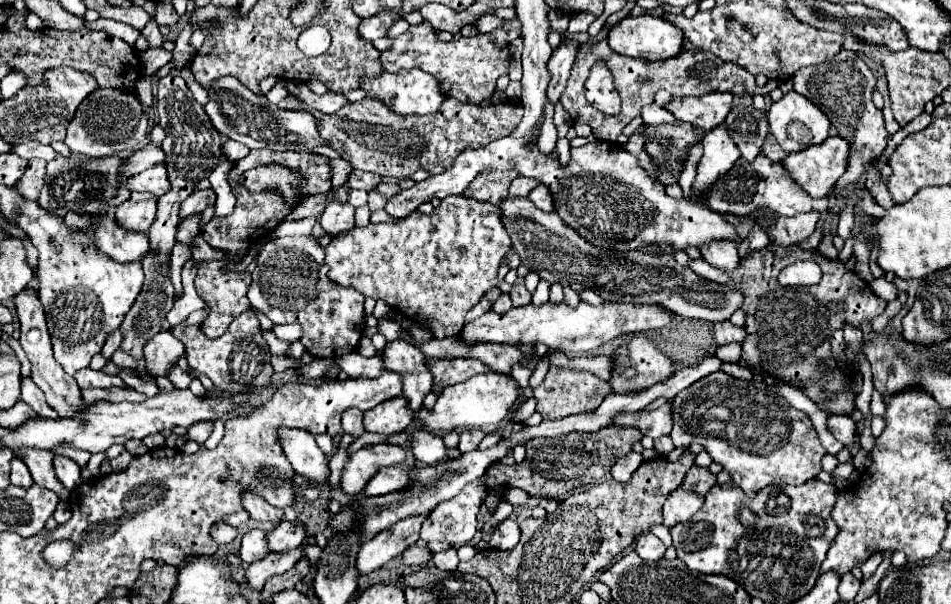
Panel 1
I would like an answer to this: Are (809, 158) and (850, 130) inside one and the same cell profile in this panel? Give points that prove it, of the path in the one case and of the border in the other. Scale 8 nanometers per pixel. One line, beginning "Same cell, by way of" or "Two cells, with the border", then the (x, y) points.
Two cells, with the border (832, 192), (839, 178), (847, 171), (849, 156), (851, 155), (851, 142), (848, 142), (838, 134)

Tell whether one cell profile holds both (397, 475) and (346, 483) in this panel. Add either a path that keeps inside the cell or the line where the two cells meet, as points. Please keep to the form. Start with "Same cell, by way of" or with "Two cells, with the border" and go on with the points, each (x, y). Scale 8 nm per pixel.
Two cells, with the border (360, 496), (360, 493), (363, 491), (363, 488), (365, 487), (365, 484), (368, 483), (368, 481), (378, 472), (379, 468), (401, 465), (406, 463)

